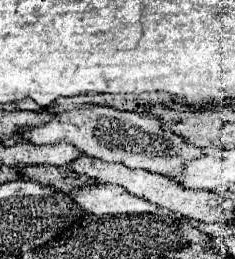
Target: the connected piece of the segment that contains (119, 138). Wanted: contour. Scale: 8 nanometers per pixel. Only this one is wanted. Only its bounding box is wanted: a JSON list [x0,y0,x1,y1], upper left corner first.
[22,106,202,178]

